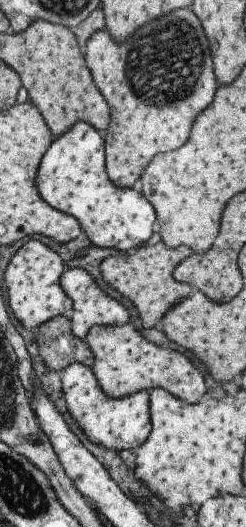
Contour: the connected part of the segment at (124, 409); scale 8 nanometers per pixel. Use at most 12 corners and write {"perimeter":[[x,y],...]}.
{"perimeter":[[70,363],[62,394],[82,433],[133,451],[151,430],[146,390],[107,397],[92,371]]}

